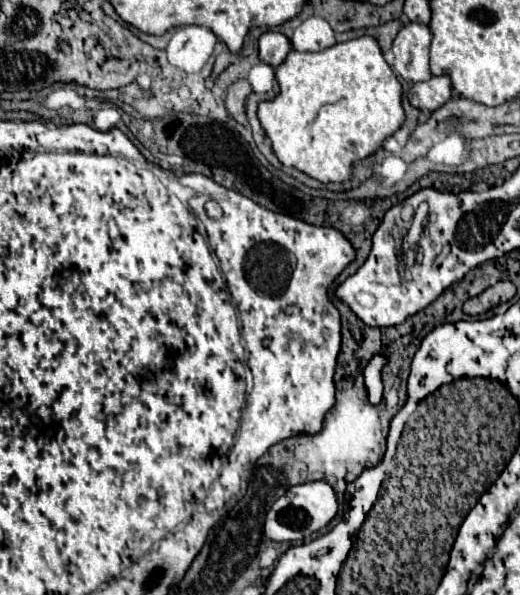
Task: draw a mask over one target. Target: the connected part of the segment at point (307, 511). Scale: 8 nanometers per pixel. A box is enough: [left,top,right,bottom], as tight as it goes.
[264,480,338,542]

